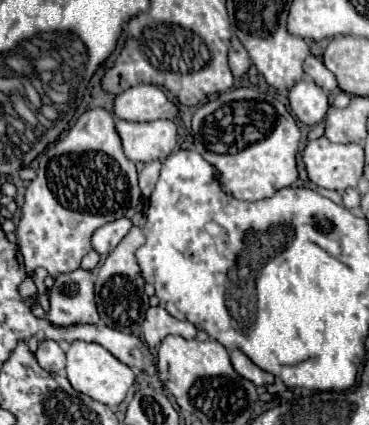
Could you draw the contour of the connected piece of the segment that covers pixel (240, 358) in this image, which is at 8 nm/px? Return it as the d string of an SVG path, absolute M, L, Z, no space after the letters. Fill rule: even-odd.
M234 350L230 354L230 360L232 360L232 366L238 374L242 374L246 380L254 382L256 386L270 386L275 381L275 377L268 372L264 372L262 368L254 366L254 362L250 362L250 358L246 358L246 354L242 354L240 350Z

